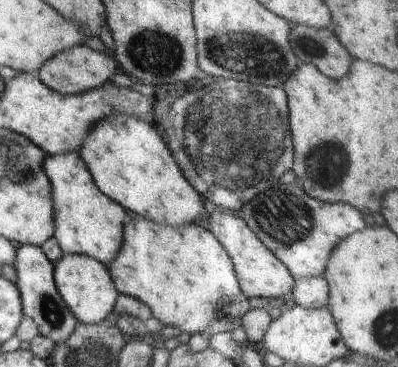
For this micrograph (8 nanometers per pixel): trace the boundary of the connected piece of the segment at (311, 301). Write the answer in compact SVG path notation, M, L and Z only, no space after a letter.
M322 276L296 279L290 297L294 298L296 305L302 306L302 308L318 310L318 308L327 307L328 284Z

